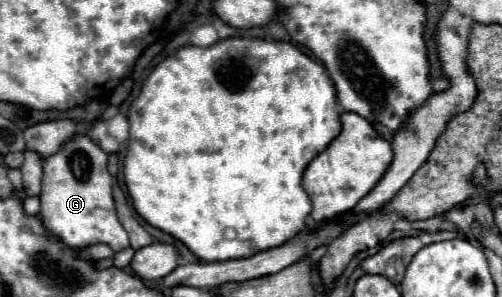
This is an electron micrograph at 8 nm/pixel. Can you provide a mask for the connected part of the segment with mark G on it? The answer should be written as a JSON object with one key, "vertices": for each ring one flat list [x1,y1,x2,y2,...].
{"vertices":[[72,136,60,152,44,160,44,178,40,194,40,220,50,236,58,238,72,250,94,244,108,244,114,252,128,248,128,234,118,222,112,184,114,178,106,168,108,154,88,136]]}

